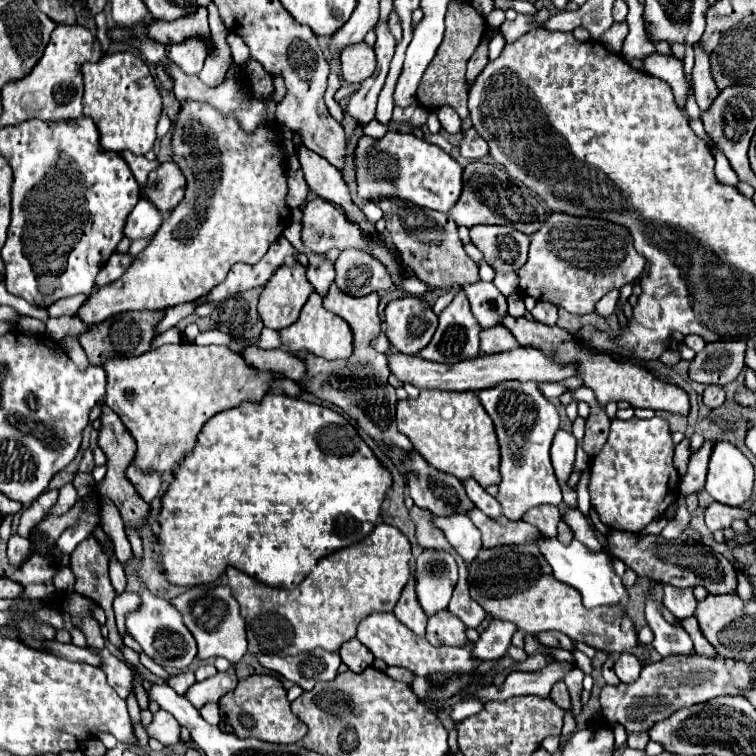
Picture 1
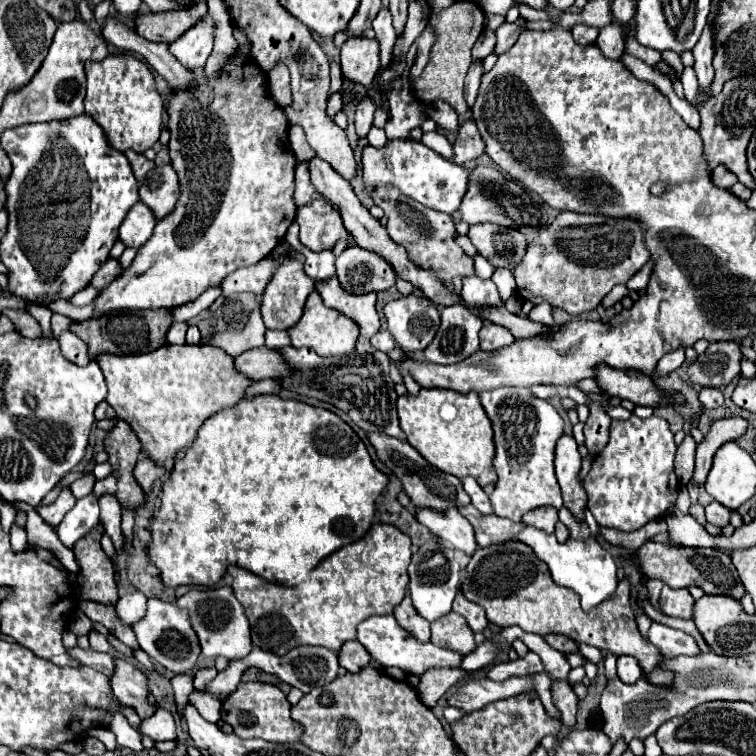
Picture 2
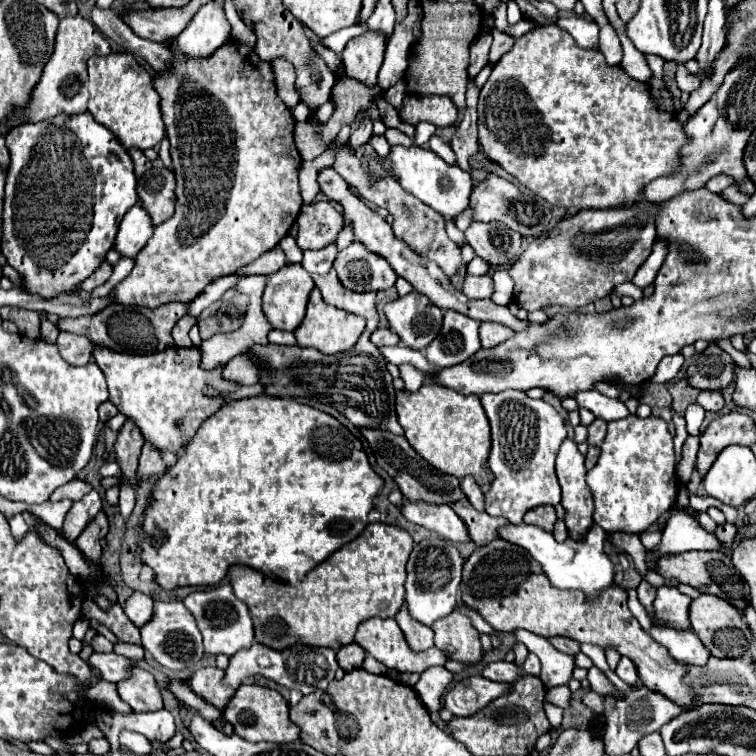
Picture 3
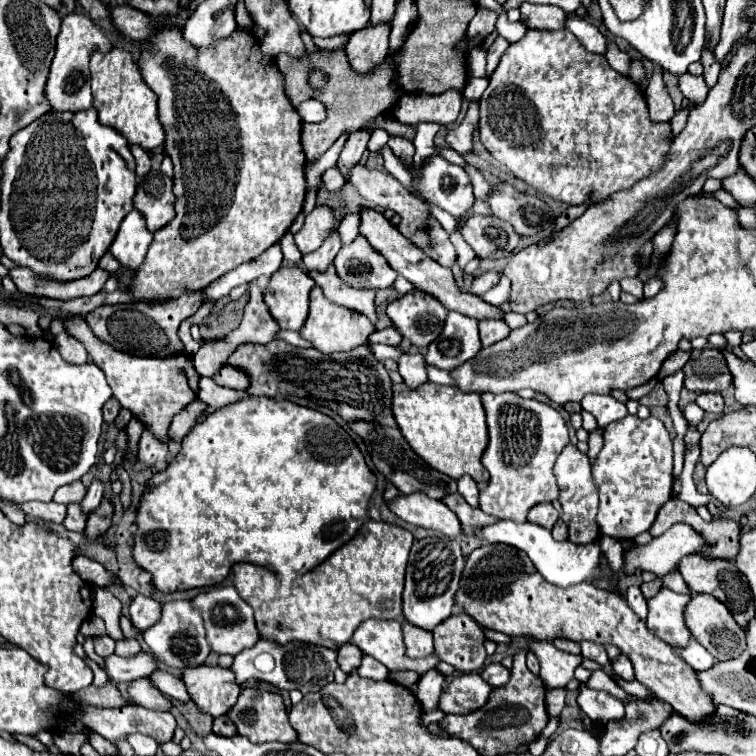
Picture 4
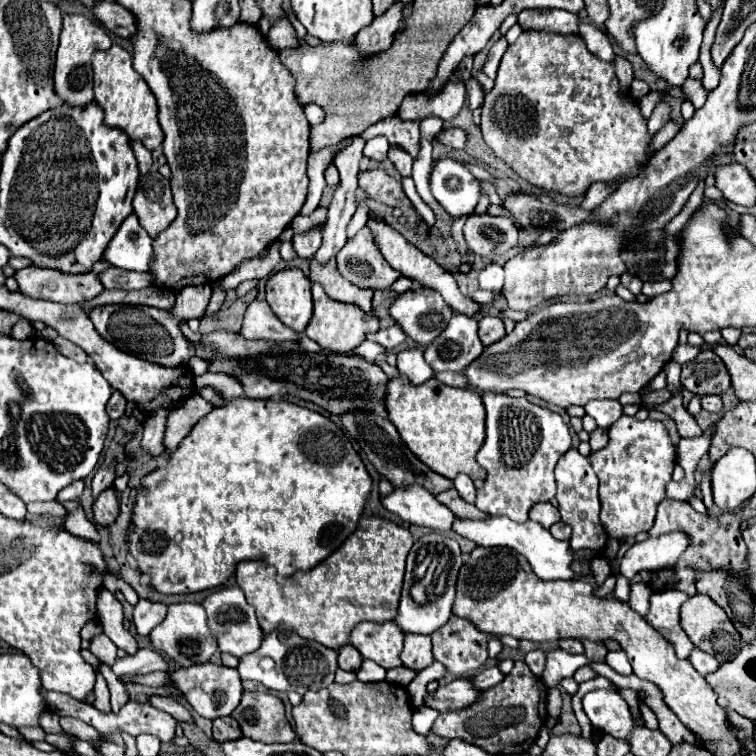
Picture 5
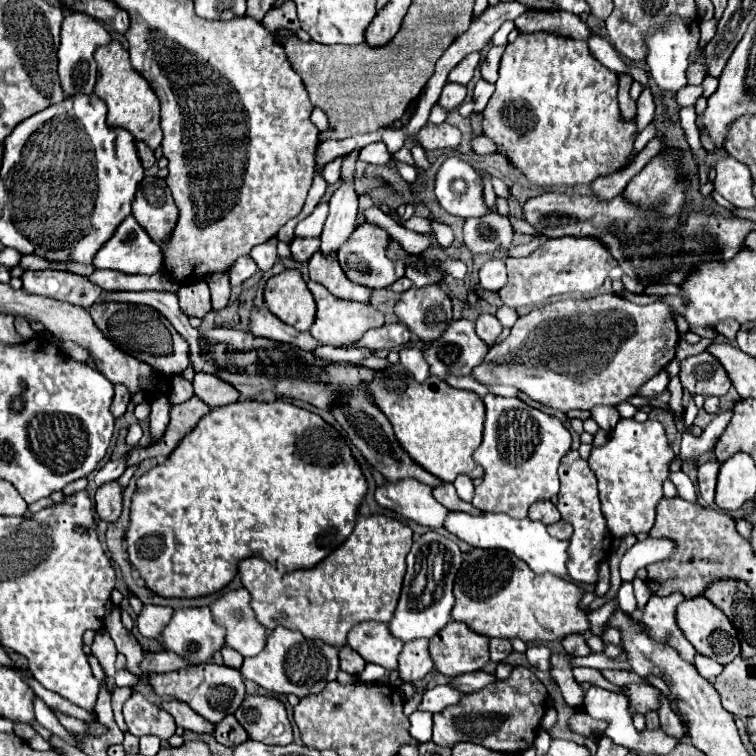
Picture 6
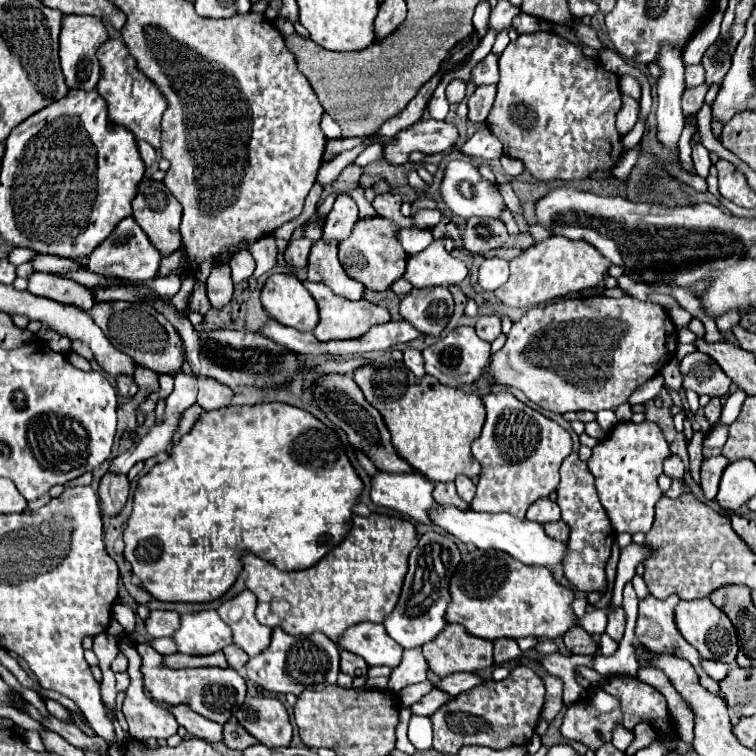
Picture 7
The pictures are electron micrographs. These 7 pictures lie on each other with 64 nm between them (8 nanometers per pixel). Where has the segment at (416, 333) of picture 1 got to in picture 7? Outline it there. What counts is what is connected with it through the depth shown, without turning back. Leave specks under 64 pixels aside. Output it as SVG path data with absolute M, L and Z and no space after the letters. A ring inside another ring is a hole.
M446 286L412 288L400 302L400 314L426 336L438 336L454 312L454 300Z

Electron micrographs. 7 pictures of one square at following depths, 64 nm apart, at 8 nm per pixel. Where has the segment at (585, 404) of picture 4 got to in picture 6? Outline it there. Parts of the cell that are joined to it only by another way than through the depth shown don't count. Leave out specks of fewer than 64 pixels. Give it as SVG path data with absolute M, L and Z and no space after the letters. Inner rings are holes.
M596 406L590 412L592 412L592 418L598 422L598 426L606 432L610 432L614 428L614 424L620 420L614 406Z

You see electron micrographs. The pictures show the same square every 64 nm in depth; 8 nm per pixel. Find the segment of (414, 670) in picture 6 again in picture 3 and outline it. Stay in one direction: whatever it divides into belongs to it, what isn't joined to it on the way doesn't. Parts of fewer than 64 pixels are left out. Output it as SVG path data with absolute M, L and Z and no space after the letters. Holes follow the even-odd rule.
M402 606L402 610L396 614L396 622L398 622L398 626L402 628L404 638L408 640L408 646L410 646L414 652L424 652L424 650L428 650L428 648L434 646L434 644L432 644L432 636L434 636L432 628L428 628L428 626L424 626L424 624L416 624L416 620L412 620L412 618L408 616L408 612L404 612L404 606Z

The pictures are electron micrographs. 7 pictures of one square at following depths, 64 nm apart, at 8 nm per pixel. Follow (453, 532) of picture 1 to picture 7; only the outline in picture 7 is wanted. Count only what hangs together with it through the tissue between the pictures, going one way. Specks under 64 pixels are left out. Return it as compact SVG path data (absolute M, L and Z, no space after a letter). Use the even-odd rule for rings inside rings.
M378 470L378 474L370 478L370 484L370 500L374 504L398 510L416 522L428 524L428 508L434 502L434 482L416 472L392 474Z

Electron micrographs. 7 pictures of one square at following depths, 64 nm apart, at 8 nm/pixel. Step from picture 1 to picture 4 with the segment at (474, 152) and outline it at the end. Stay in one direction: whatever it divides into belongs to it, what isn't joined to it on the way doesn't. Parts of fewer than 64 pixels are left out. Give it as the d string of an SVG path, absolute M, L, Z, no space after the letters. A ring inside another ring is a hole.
M470 102L464 122L446 134L448 146L456 150L458 154L470 152L472 150L472 130L476 124L478 124L478 102ZM465 165L464 170L466 170L472 182L473 193L475 196L474 204L476 204L478 200L482 200L484 204L487 204L486 200L492 191L492 187L476 168L472 167L471 165Z

